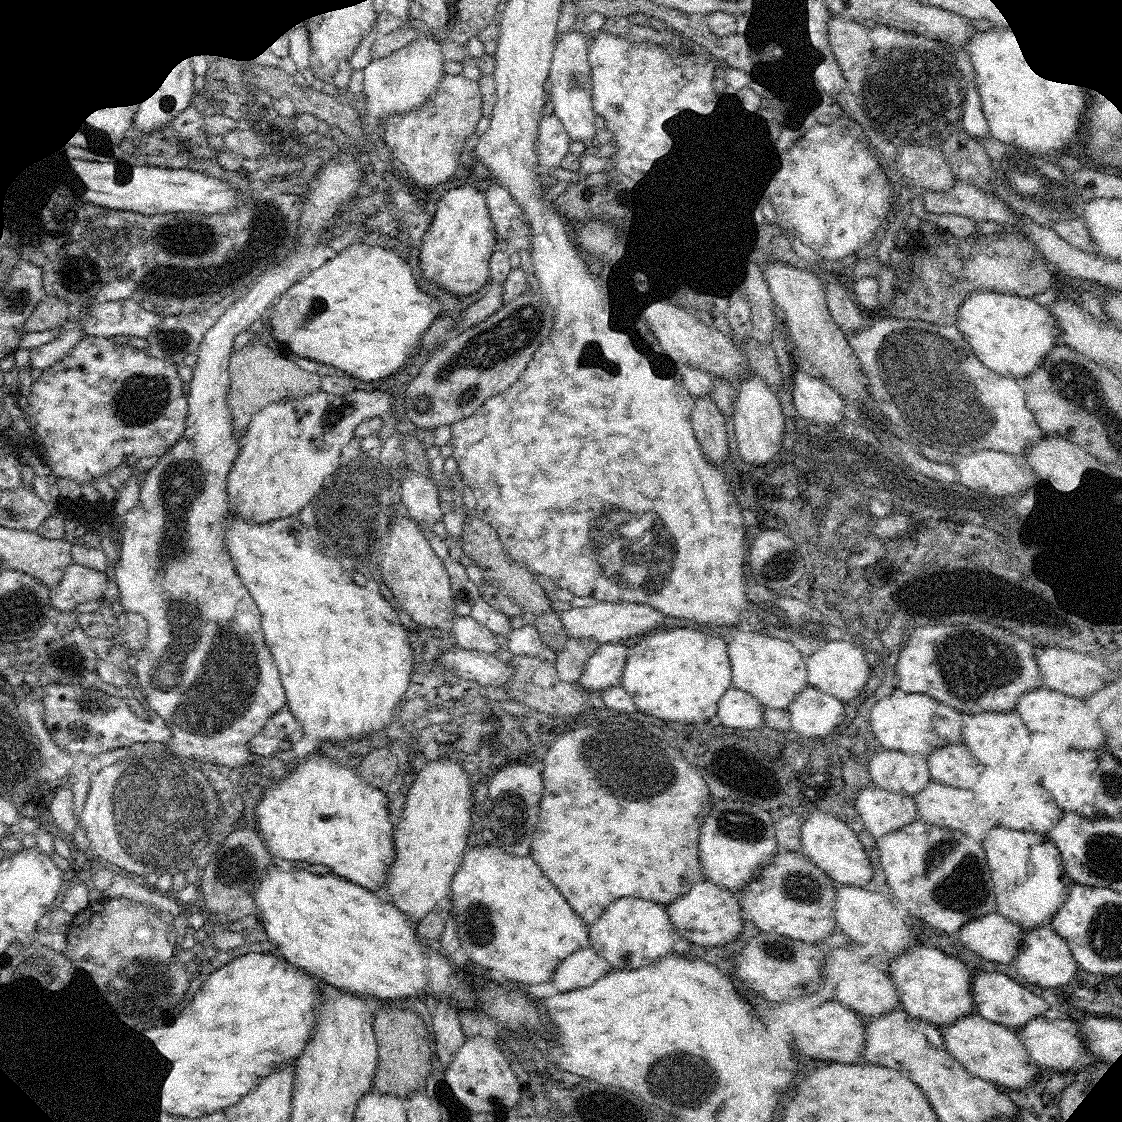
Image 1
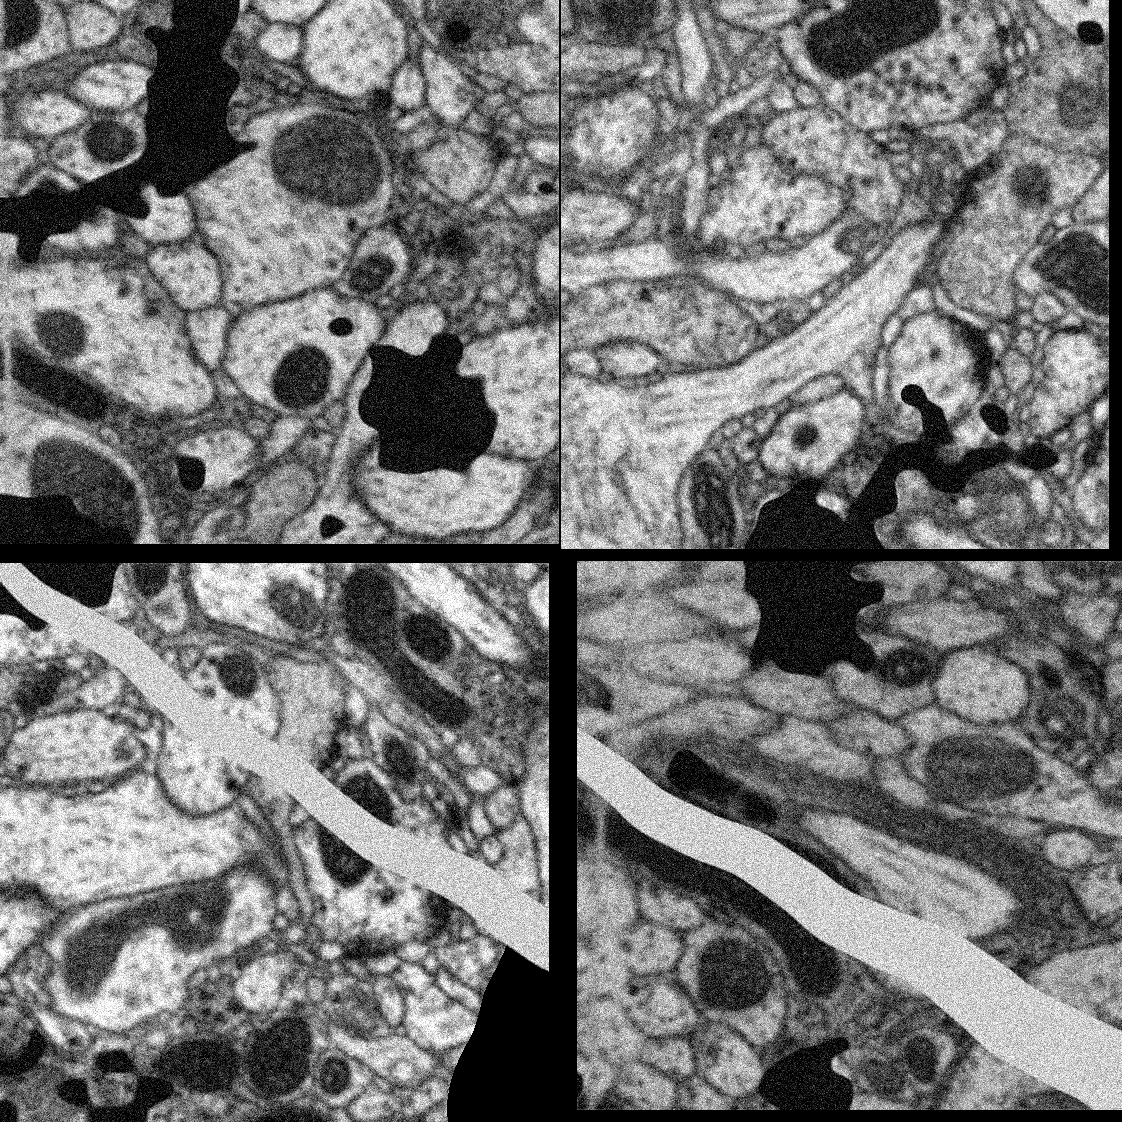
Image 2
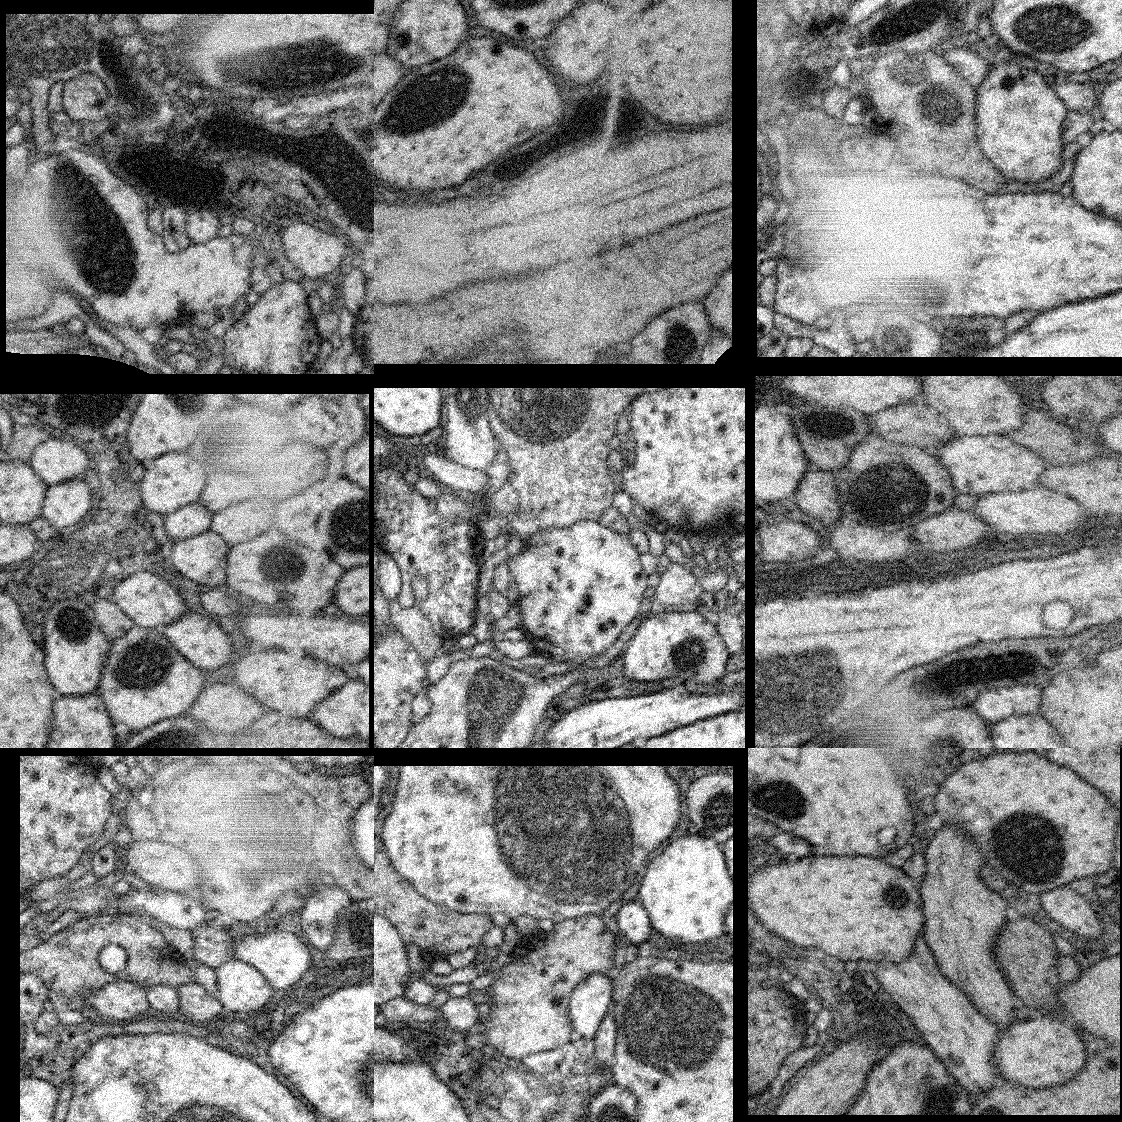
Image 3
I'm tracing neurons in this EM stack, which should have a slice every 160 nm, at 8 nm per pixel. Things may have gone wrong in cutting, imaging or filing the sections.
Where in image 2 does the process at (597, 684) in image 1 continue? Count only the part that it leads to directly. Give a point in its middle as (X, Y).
(407, 90)

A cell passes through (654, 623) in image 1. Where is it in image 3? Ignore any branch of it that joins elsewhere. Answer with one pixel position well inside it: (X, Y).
(592, 1000)

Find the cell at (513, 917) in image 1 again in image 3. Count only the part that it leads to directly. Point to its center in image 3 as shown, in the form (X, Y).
(1036, 823)

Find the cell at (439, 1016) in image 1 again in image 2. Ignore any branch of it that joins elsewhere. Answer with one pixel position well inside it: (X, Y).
(286, 430)

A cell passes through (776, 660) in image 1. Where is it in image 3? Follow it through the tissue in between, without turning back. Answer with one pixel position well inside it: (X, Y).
(17, 495)

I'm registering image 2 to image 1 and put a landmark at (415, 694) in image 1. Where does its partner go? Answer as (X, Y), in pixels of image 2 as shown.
(507, 256)

